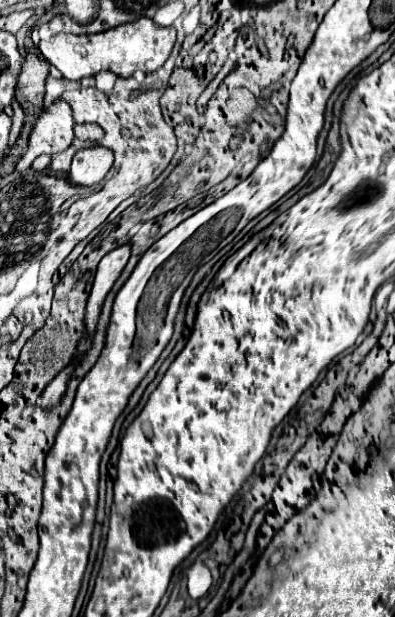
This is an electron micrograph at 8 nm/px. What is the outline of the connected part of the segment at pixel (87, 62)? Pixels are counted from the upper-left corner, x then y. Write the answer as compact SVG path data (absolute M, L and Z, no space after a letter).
M139 18L135 22L127 22L117 28L105 30L101 34L81 34L81 36L65 32L55 34L47 40L41 40L39 50L67 80L81 80L85 76L93 76L103 70L109 70L121 78L129 78L137 70L145 74L159 70L169 58L173 44L175 44L173 26L161 28L151 18Z

